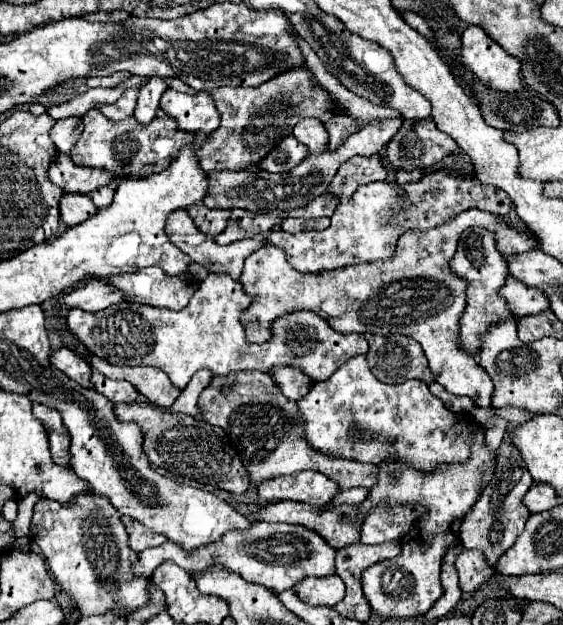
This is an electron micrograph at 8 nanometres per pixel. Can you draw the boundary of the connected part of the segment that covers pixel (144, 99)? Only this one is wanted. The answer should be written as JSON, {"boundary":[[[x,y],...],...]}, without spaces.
{"boundary":[[[152,77],[144,87],[140,87],[138,103],[136,103],[136,111],[134,111],[134,117],[140,123],[150,123],[154,119],[154,115],[158,111],[158,101],[166,89],[168,89],[168,85],[164,85],[164,79],[160,79],[160,77]]]}

